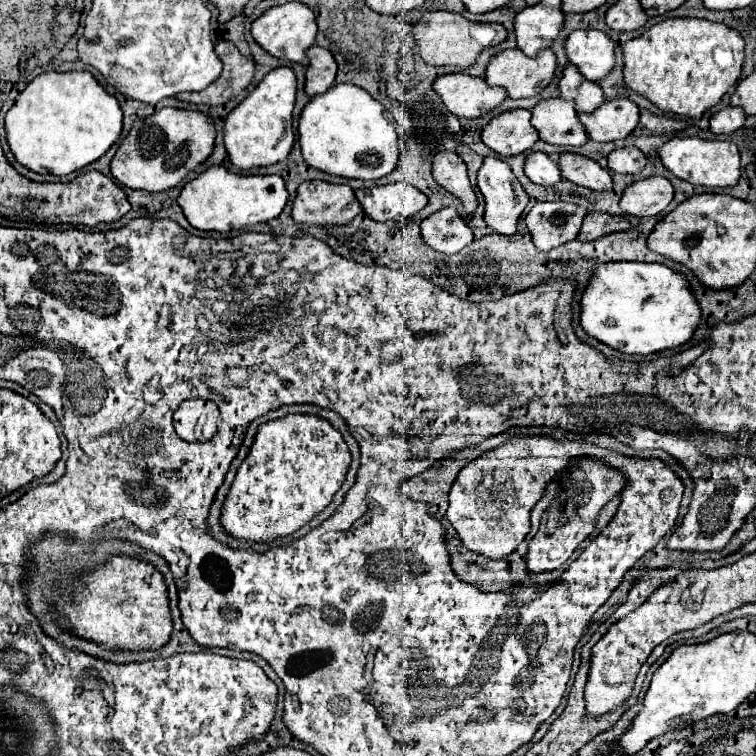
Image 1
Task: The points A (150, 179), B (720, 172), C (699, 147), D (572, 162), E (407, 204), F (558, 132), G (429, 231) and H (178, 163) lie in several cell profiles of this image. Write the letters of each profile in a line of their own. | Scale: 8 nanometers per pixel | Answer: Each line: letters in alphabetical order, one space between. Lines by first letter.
A H
B C
D
E
F
G

